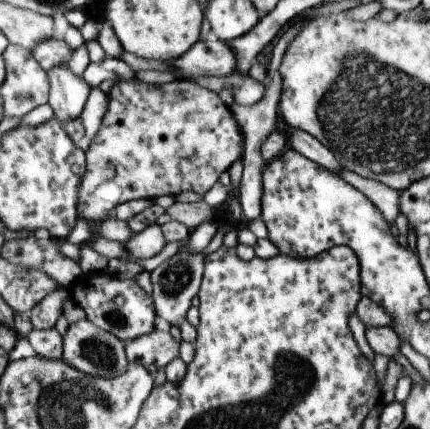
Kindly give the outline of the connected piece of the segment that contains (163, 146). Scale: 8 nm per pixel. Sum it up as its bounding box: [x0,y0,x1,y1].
[78,78,246,239]

